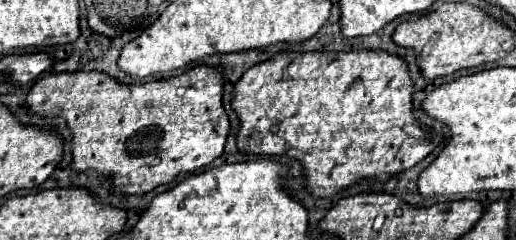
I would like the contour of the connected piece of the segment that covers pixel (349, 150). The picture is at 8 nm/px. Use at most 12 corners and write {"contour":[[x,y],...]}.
{"contour":[[279,53],[235,83],[237,149],[331,197],[423,161],[407,63]]}

